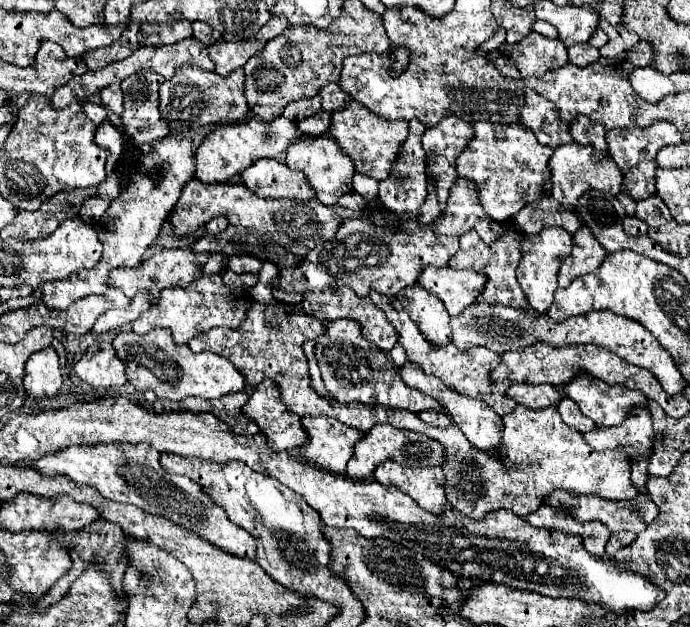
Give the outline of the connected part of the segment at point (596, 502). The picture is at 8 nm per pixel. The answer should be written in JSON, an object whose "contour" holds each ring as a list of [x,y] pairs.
{"contour":[[[553,491],[549,497],[543,499],[547,505],[551,505],[557,511],[567,511],[577,521],[599,521],[609,527],[611,533],[619,531],[633,531],[641,533],[655,517],[657,517],[657,505],[651,501],[651,497],[645,491],[639,491],[635,499],[631,501],[605,501],[597,495],[573,495],[569,491]]]}

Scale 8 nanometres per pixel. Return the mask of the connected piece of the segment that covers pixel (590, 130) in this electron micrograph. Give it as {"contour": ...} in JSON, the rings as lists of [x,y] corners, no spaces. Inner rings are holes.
{"contour":[[[579,115],[579,117],[571,123],[571,137],[573,137],[577,143],[593,145],[597,157],[609,155],[609,151],[607,151],[607,141],[605,141],[605,127],[601,127],[601,123],[593,123],[591,119],[585,119],[585,117]]]}

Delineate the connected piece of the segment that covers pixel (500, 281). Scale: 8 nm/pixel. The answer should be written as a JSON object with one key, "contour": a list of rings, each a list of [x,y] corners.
{"contour":[[[507,227],[507,231],[503,233],[503,237],[499,241],[495,241],[493,245],[485,245],[477,233],[469,231],[461,237],[461,249],[457,251],[457,255],[451,259],[451,267],[455,269],[475,269],[481,273],[487,273],[487,287],[481,293],[479,301],[487,301],[487,303],[501,303],[501,305],[511,305],[511,307],[525,307],[527,299],[517,283],[515,277],[515,269],[517,263],[521,259],[521,249],[519,249],[519,233],[515,227]]]}

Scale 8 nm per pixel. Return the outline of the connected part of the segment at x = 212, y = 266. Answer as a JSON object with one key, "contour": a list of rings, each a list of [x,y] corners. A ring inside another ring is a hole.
{"contour":[[[215,253],[215,255],[211,255],[209,257],[209,261],[207,261],[207,265],[203,267],[203,273],[205,275],[211,275],[211,273],[219,273],[219,271],[223,271],[223,267],[227,265],[227,255],[221,255],[221,253]]]}

